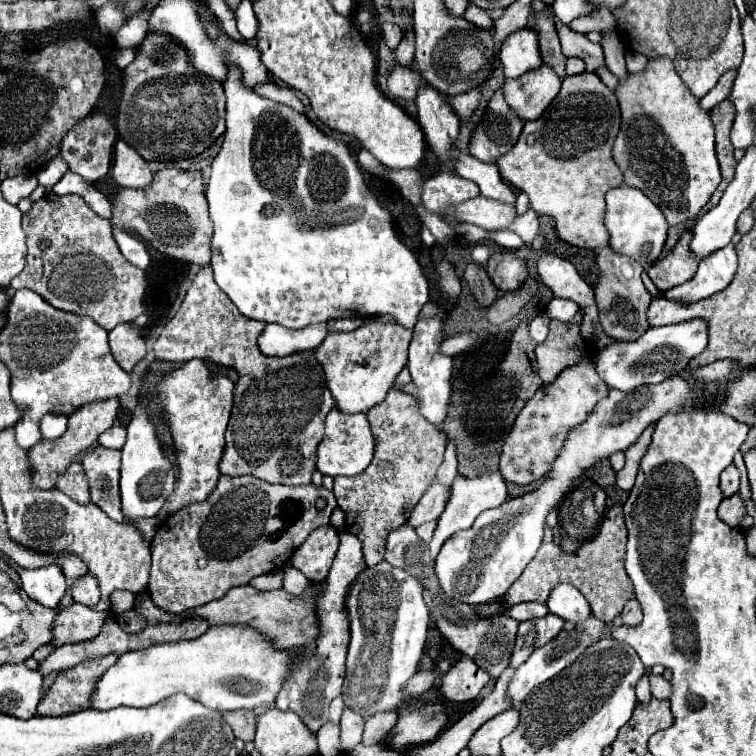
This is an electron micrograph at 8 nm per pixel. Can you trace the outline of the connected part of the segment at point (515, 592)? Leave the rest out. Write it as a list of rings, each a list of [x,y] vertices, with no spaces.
[[[614,505],[604,515],[604,523],[600,533],[582,545],[574,555],[564,553],[558,545],[554,545],[552,535],[548,535],[542,541],[542,547],[538,549],[532,563],[528,563],[528,569],[524,569],[522,577],[516,579],[516,583],[508,589],[506,601],[508,605],[516,605],[522,601],[538,601],[544,603],[550,595],[550,591],[562,583],[572,583],[590,603],[592,615],[598,617],[604,623],[610,623],[616,619],[616,615],[622,611],[624,603],[634,597],[634,589],[630,583],[630,577],[624,571],[624,553],[626,553],[626,525],[624,525],[624,513],[620,505]]]

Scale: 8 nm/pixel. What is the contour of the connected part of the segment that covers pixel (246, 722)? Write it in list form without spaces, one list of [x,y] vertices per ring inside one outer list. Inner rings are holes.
[[[248,709],[224,711],[222,717],[232,727],[236,737],[240,737],[242,741],[254,739],[254,731],[256,731],[256,713],[254,711],[248,711]]]

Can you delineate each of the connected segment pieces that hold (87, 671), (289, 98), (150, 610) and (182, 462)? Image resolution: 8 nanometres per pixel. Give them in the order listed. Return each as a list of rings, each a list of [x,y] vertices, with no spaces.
[[[116,655],[96,657],[60,673],[56,683],[38,703],[38,715],[60,717],[92,707],[92,689],[96,689],[96,681],[100,681],[100,677],[110,665],[116,663],[116,659]]]
[[[268,81],[268,85],[260,85],[260,95],[262,95],[262,97],[268,97],[268,99],[272,99],[272,101],[290,105],[292,109],[304,113],[304,105],[302,105],[302,101],[296,97],[296,93],[294,93],[292,89],[280,87],[276,81]]]
[[[144,591],[142,593],[142,597],[144,597],[144,601],[140,603],[140,607],[136,609],[146,621],[148,621],[148,625],[156,625],[156,623],[176,623],[176,621],[182,621],[184,617],[188,617],[188,615],[182,615],[182,617],[172,617],[170,613],[166,613],[166,611],[160,611],[152,601],[150,601],[150,597],[148,597],[148,593]]]
[[[192,359],[160,381],[160,399],[170,421],[180,469],[176,489],[160,511],[160,519],[164,519],[184,505],[204,501],[208,493],[212,493],[212,489],[216,487],[216,481],[220,477],[218,461],[224,451],[224,431],[232,411],[234,383],[224,375],[212,373],[202,359]]]

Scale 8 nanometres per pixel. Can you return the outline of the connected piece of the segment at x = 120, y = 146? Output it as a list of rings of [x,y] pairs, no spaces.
[[[118,139],[114,145],[112,177],[120,187],[130,189],[146,189],[146,185],[152,185],[154,181],[154,173],[150,171],[148,163],[122,139]]]

